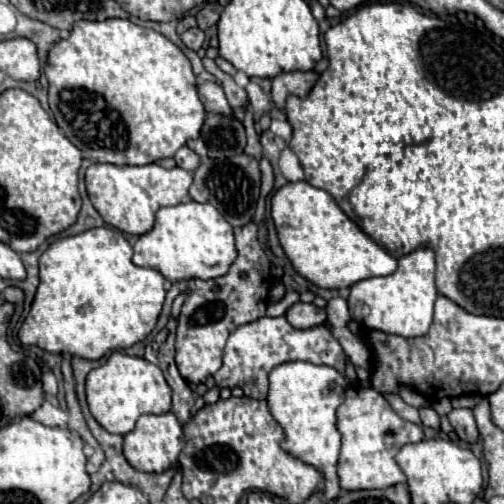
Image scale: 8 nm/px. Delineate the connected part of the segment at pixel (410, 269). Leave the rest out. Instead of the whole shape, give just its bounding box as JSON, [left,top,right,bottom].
[349,248,437,338]

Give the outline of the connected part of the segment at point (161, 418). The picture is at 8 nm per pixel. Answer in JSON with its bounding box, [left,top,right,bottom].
[123,412,185,472]

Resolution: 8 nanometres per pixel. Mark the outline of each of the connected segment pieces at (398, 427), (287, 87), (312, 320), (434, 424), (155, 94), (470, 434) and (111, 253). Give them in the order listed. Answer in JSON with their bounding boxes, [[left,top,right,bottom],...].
[[337,386,423,490],[271,72,319,108],[285,302,327,328],[419,408,439,430],[45,18,207,166],[449,408,479,442],[19,228,165,360]]

